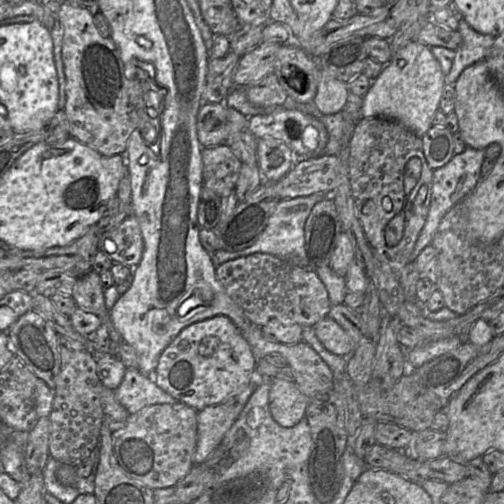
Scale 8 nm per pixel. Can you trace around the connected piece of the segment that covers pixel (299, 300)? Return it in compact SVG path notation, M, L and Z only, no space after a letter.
M255 253L216 267L216 277L227 294L254 324L269 322L313 327L331 309L328 292L314 269L300 267L268 253Z

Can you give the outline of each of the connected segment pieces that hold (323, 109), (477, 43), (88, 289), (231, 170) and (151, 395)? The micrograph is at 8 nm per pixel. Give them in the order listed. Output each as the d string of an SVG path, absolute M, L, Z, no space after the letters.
M320 69L320 79L314 103L318 110L325 115L341 112L348 102L350 92L344 83Z
M459 21L458 30L461 45L454 51L444 47L430 47L446 75L446 84L455 85L460 74L468 66L484 60L489 54L495 37L473 30L466 21Z
M94 271L77 279L72 297L81 309L91 311L102 319L102 324L106 325L107 333L113 344L121 344L122 336L115 329L109 315L109 310L105 305L104 289L101 285L100 274Z
M227 144L203 148L203 188L228 197L235 189L242 163Z
M126 368L121 383L115 389L115 395L129 414L136 413L150 405L178 402L137 368Z

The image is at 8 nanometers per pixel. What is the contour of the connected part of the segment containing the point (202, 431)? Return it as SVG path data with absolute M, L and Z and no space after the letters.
M251 383L243 391L225 399L217 405L210 405L197 414L197 445L193 456L194 465L206 461L221 444L226 432L231 428L257 386Z

